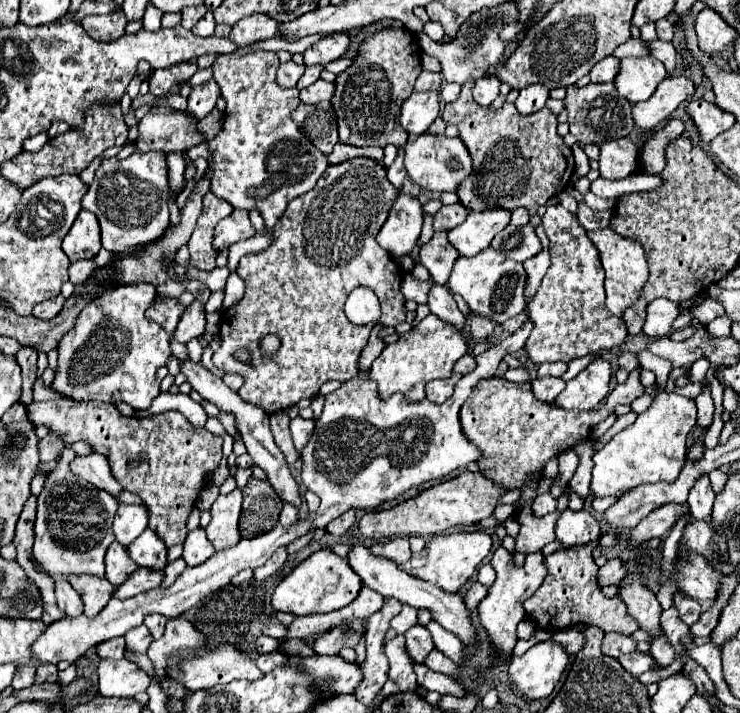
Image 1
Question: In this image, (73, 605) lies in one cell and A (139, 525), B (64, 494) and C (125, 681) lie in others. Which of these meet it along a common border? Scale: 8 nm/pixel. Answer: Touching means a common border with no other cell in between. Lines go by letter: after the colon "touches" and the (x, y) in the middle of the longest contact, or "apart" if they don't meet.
A: apart
B: touches (61, 580)
C: apart

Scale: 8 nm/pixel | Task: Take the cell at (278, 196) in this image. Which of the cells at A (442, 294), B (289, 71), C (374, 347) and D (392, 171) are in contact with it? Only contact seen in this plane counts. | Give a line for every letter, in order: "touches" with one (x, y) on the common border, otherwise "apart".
A: apart
B: touches (278, 83)
C: apart
D: apart

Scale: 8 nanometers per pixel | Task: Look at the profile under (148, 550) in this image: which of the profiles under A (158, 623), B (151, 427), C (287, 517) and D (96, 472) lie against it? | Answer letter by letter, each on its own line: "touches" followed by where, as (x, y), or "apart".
A: apart
B: touches (158, 536)
C: apart
D: apart

